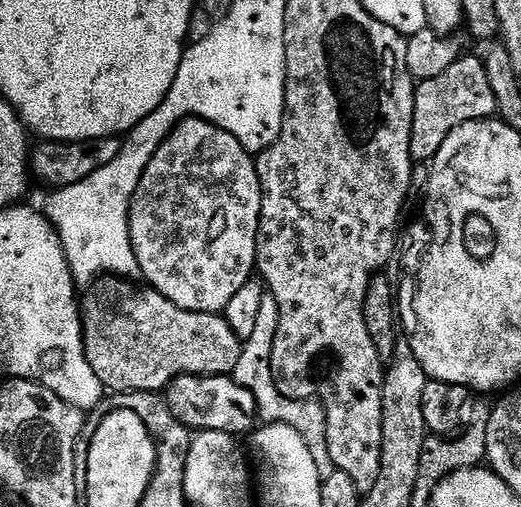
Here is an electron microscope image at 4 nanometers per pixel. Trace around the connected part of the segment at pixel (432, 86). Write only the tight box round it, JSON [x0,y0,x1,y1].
[411,56,496,163]

